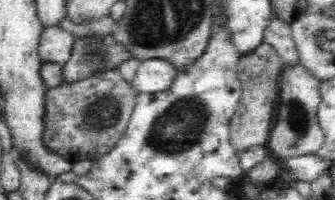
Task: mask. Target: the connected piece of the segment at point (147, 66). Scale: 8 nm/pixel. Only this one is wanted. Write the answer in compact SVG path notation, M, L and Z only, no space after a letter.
M143 60L137 68L132 85L139 93L160 93L174 82L177 72L177 68L167 60Z

